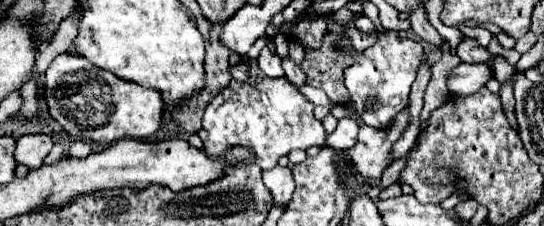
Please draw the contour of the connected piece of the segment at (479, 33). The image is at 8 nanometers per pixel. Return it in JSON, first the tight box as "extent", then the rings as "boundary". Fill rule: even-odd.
{"extent":[457,26,492,46],"boundary":[[[458,26],[457,28],[461,32],[464,32],[468,38],[472,38],[472,40],[476,40],[478,44],[482,44],[482,46],[488,46],[490,44],[490,40],[492,40],[492,34],[486,30],[486,28],[468,28],[468,26]]]}

